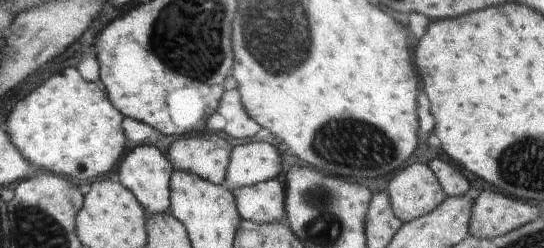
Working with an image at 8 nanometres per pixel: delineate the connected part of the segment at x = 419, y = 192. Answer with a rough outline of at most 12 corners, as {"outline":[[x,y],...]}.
{"outline":[[426,164],[390,180],[403,223],[432,212],[446,194]]}

